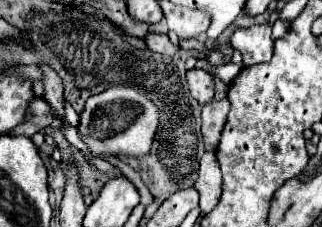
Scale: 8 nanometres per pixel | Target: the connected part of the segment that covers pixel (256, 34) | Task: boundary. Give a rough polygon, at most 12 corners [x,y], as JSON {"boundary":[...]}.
{"boundary":[[270,26],[234,30],[230,48],[244,66],[272,58]]}

